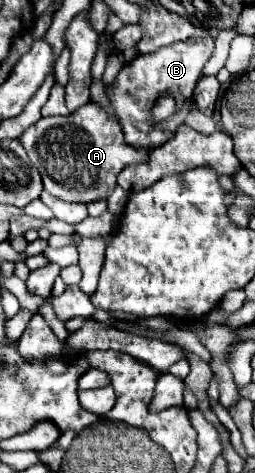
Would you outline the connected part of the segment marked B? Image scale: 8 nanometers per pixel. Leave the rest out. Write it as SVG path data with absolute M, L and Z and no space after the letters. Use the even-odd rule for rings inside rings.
M196 38L196 40L186 40L186 42L172 44L172 46L164 46L162 50L156 50L152 54L140 54L136 60L132 60L132 64L124 64L124 68L120 70L120 74L116 76L116 80L112 82L112 86L106 92L114 104L118 120L122 124L124 140L132 148L150 148L152 150L176 134L178 126L184 124L184 118L188 116L188 112L192 108L192 102L190 102L192 92L196 88L198 78L202 76L204 64L212 56L212 50L214 50L212 38L208 38L208 40ZM158 92L170 92L170 96L186 96L186 102L180 104L178 112L170 120L166 120L166 124L162 124L162 128L152 128L148 110L150 110L150 104L154 104L154 96L158 96Z

